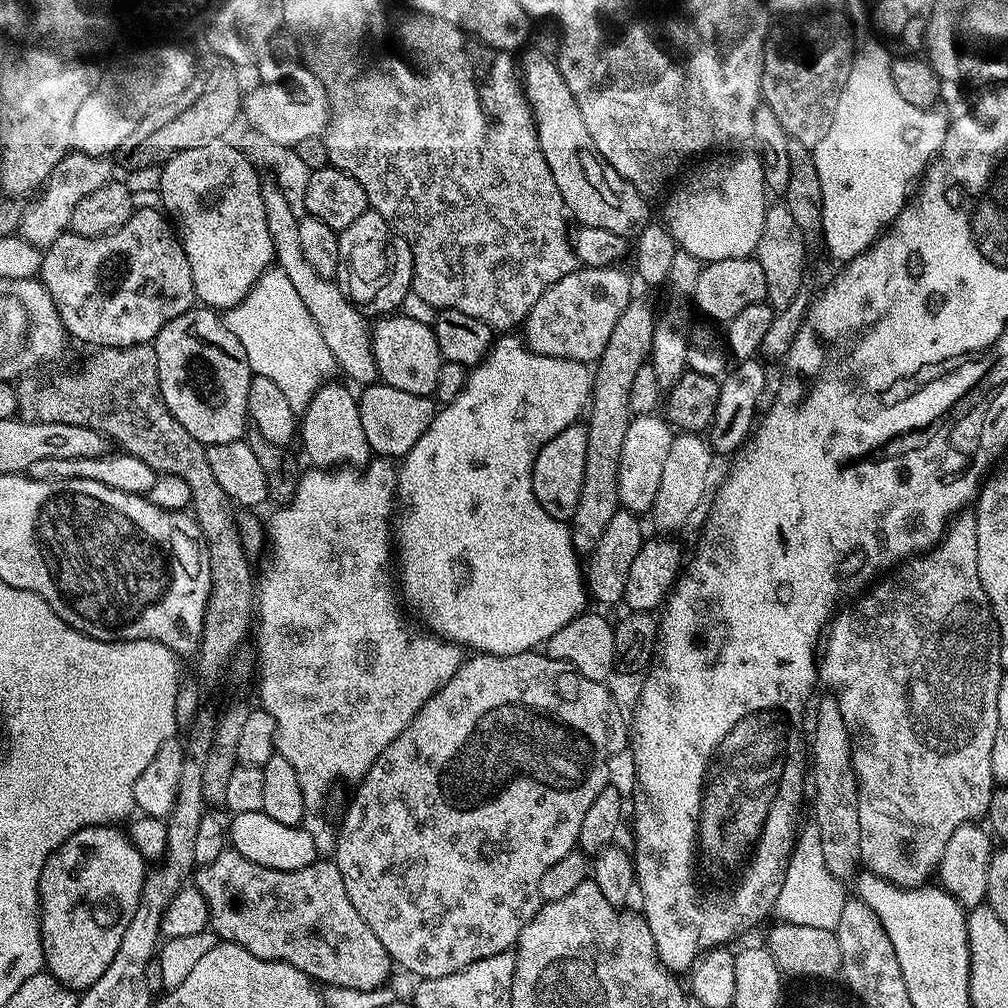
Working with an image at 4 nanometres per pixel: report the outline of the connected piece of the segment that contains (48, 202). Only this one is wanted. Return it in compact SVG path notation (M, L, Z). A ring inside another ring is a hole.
M75 150L69 152L62 158L62 162L58 162L58 166L54 166L47 184L42 189L42 195L36 198L41 200L31 201L32 208L30 204L25 211L18 231L19 235L29 240L35 248L48 249L60 235L69 231L74 208L88 194L94 194L94 190L98 190L100 186L106 186L109 180L113 179L112 162L111 159L88 156L84 152Z

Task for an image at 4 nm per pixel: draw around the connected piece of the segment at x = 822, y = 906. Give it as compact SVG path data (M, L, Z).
M808 822L805 828L803 825L796 833L796 844L792 847L790 862L786 866L786 878L782 878L782 890L778 890L775 919L794 926L818 926L818 930L836 929L846 899L844 884L845 881L832 874L830 866L826 866L818 826L815 822Z

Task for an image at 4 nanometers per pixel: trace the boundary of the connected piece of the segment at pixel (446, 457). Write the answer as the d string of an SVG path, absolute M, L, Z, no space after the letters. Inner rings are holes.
M501 335L489 350L487 360L483 360L467 373L467 384L461 395L437 411L426 434L422 434L422 438L418 438L418 442L414 442L412 449L399 461L396 480L399 530L394 536L398 555L398 588L407 607L413 613L417 612L415 615L419 623L427 631L442 636L453 644L459 644L461 649L473 648L470 650L476 654L513 656L539 649L554 634L558 634L562 626L566 626L575 616L585 611L586 576L582 571L582 560L579 560L581 557L578 555L578 549L572 543L571 527L565 521L555 520L550 514L546 514L546 510L542 510L542 506L534 498L532 467L538 458L538 450L542 450L542 446L546 446L550 438L562 434L562 430L577 423L585 415L590 404L593 379L594 372L589 365L579 364L576 360L534 354L519 335Z

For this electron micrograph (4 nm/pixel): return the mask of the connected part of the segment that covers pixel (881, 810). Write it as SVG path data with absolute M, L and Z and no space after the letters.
M965 510L955 513L935 548L903 561L888 575L877 579L871 585L872 592L858 597L853 604L846 605L844 609L841 607L833 615L822 640L822 655L818 660L818 680L821 685L829 684L836 691L834 699L836 705L840 707L842 718L851 729L856 731L857 728L860 731L860 740L858 736L858 743L852 750L852 769L856 771L858 784L860 864L867 871L878 874L900 888L918 888L927 885L928 875L931 872L933 875L939 869L942 850L946 850L950 834L954 834L958 826L987 817L990 798L994 791L992 751L994 738L998 734L998 690L1006 670L1000 661L998 622L986 598L986 590L982 590L982 578L978 578L978 530L975 511Z

